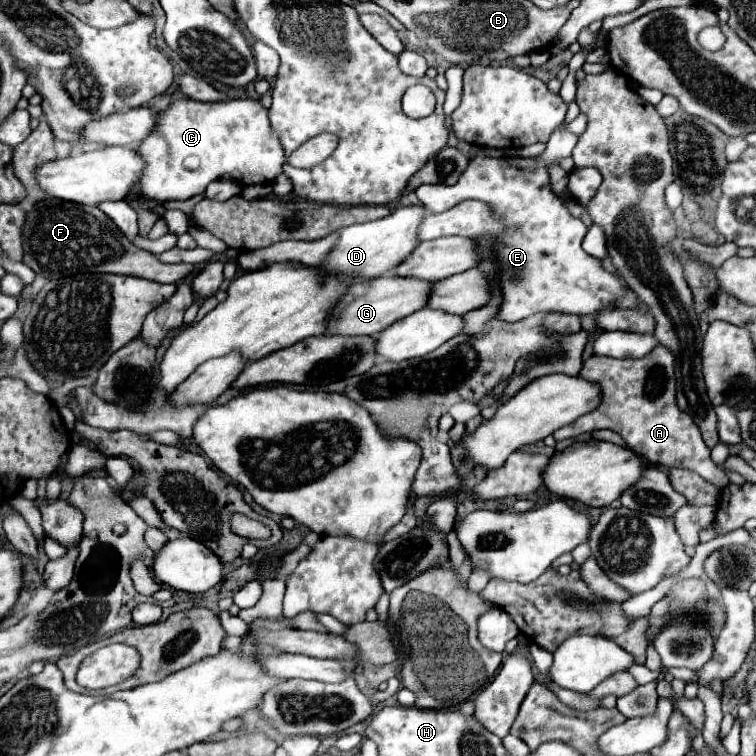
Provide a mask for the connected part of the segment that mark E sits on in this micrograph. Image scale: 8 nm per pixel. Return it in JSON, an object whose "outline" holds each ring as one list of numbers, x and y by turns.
{"outline":[[561,126,551,134,545,152,537,158,509,160,477,156,471,158,457,184,423,184,415,190,419,202,429,212,445,212,457,202,471,198,489,204,493,214,497,214,497,218,509,226,509,230,495,234,497,282,503,294,495,316,497,320,519,322,537,312,595,314,609,304,633,306,633,302,637,302,633,290,627,290,615,274,603,268,599,258,581,248,587,226,573,218,563,200,551,190,549,166,569,158,575,142,577,136,565,132]]}

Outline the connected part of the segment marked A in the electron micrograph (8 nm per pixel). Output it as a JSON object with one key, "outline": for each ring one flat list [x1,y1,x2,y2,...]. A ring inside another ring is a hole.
{"outline":[[657,344,641,360,615,360,607,356,587,358,579,376,601,388,601,404,595,410,579,416,575,422,559,428,553,438,575,438,583,432,607,428,621,434,621,438,625,438,625,442,635,454,649,458,653,464,683,466,697,472,705,480,717,484,719,488,727,486,729,480,725,472,709,458,709,448,705,446,693,418,689,418,675,402,673,370,673,352,663,344]]}

